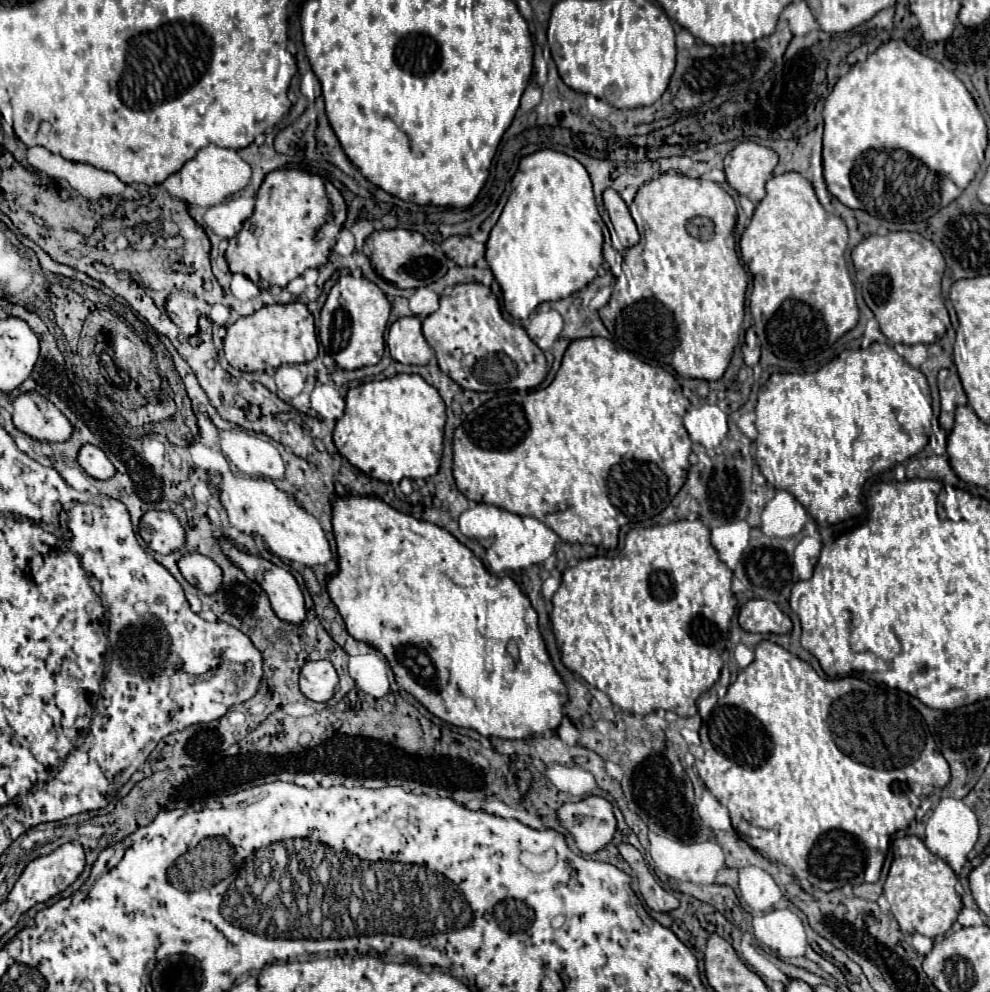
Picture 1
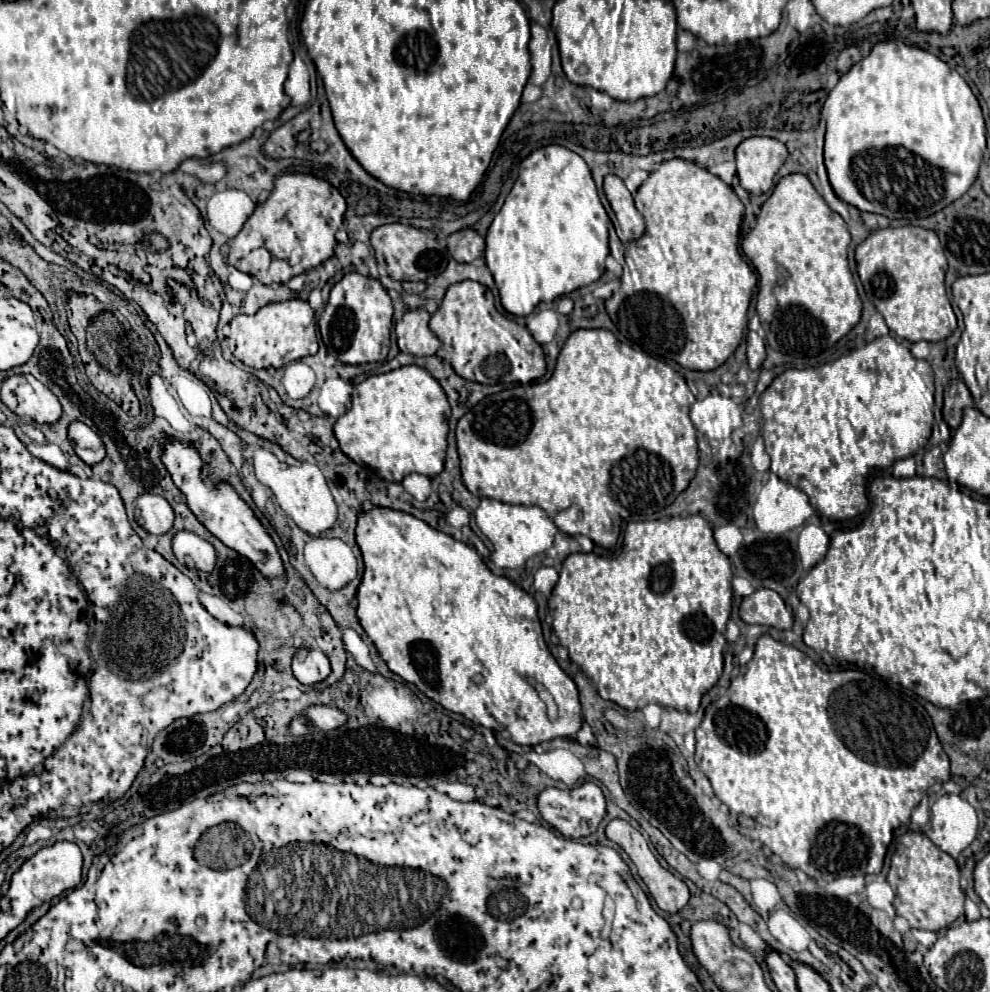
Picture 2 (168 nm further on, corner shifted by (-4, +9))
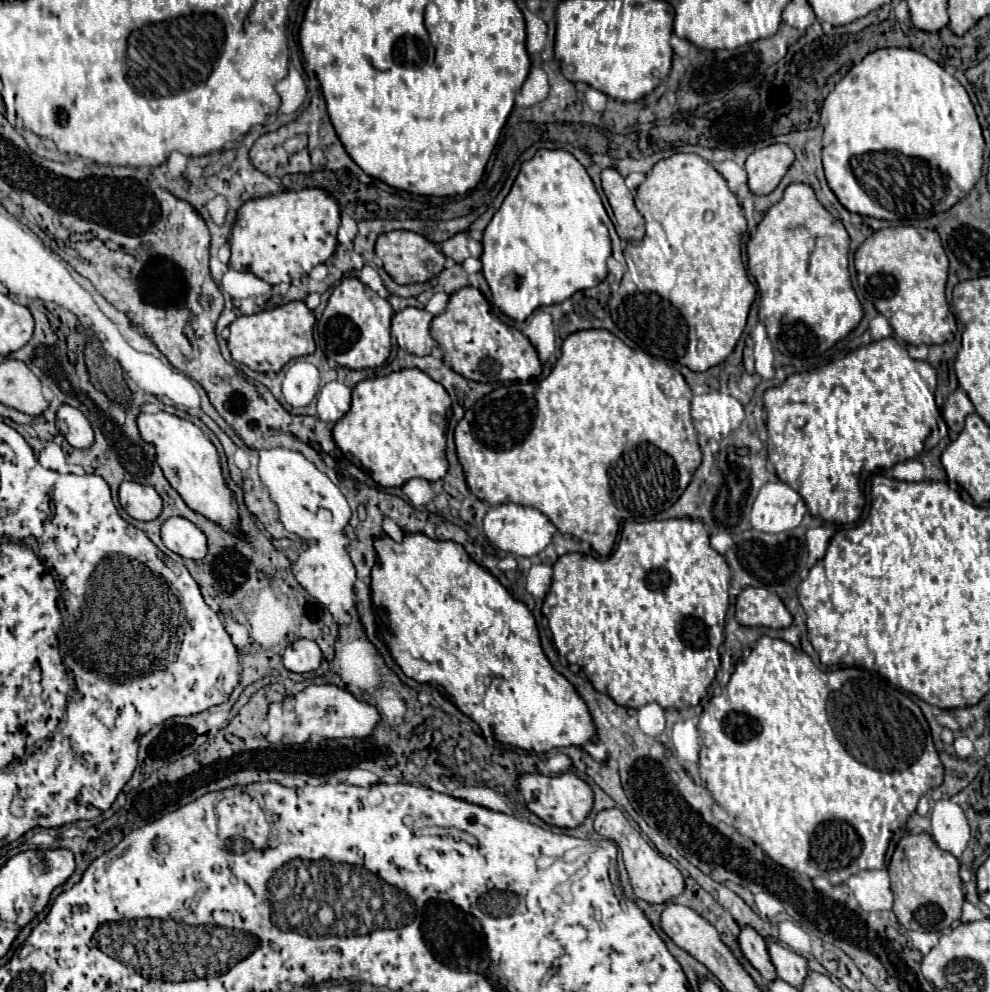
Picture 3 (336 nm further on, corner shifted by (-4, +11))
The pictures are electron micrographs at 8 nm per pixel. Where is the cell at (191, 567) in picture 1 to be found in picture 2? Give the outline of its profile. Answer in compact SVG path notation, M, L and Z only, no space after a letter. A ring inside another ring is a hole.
M179 531L173 537L173 553L179 563L195 567L199 571L211 571L215 567L215 549L211 543L191 531Z

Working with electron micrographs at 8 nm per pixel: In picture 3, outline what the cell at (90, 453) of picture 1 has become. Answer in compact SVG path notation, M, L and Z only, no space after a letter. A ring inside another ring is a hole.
M61 405L57 411L57 427L61 431L61 435L69 441L71 447L75 449L89 449L95 443L93 437L93 429L87 421L87 417L71 407L71 405Z

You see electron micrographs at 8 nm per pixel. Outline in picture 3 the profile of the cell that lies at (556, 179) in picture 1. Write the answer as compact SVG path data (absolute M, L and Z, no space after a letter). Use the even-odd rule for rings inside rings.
M539 149L533 159L521 165L521 171L509 195L505 197L503 205L493 215L491 223L483 233L481 263L495 305L507 317L515 321L525 321L531 315L531 311L539 305L561 303L577 291L599 285L607 275L607 259L611 255L611 238L605 224L609 219L585 167L569 151Z

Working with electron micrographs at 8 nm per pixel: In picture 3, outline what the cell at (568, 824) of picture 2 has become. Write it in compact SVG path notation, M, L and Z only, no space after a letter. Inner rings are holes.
M563 773L561 777L545 777L545 775L523 775L519 777L519 791L527 803L527 807L543 819L547 825L561 829L579 827L591 813L595 797L591 787L579 779L575 773Z

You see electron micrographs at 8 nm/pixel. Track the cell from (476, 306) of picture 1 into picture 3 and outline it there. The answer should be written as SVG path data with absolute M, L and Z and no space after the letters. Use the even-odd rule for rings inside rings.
M463 287L449 297L445 313L431 321L431 335L443 351L443 361L471 381L529 381L541 375L541 361L531 341L519 329L501 323L475 287Z

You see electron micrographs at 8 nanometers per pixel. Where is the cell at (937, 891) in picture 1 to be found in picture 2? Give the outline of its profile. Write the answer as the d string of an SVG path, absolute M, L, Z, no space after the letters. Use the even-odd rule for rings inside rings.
M907 831L896 840L887 881L895 891L895 911L905 917L911 927L941 931L963 915L965 893L959 885L957 861L935 847L921 831Z

